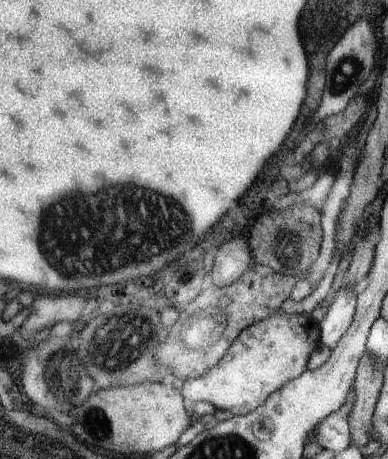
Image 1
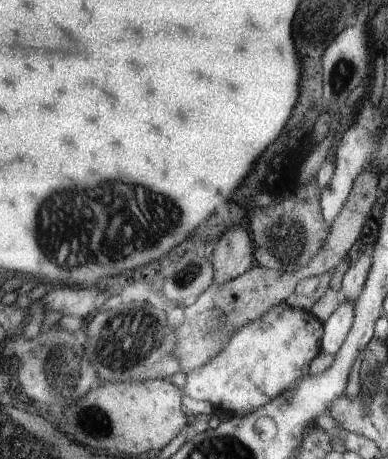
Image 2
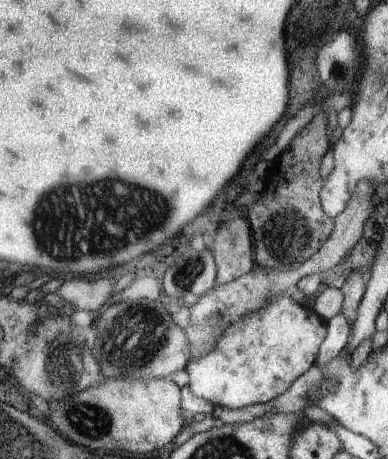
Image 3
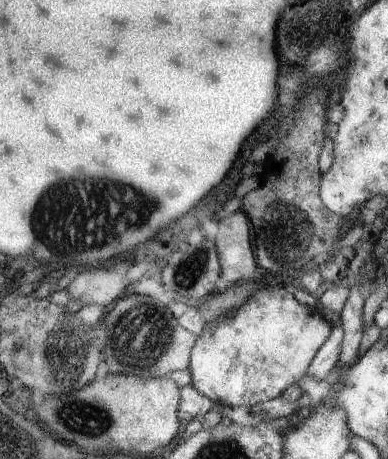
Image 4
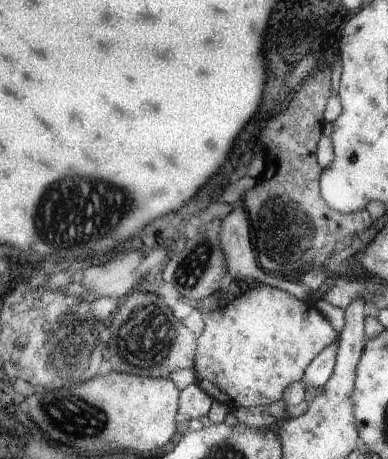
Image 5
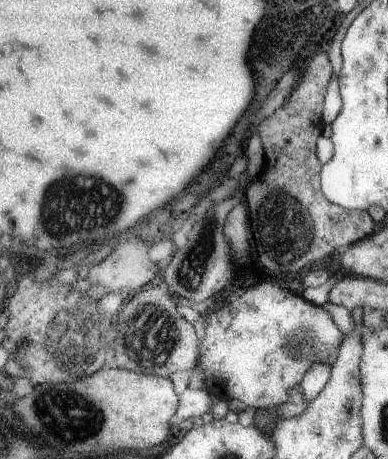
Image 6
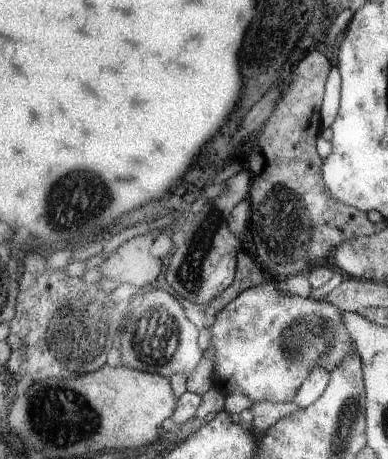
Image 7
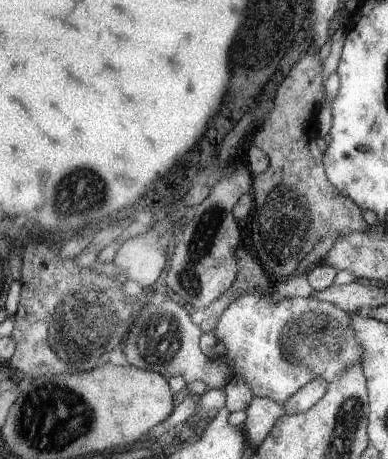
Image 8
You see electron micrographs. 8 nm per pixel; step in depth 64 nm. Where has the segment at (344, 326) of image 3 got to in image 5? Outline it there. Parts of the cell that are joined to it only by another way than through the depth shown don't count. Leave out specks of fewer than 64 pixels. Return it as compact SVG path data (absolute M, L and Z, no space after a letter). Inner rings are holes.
M339 336L333 344L325 346L313 360L311 364L307 366L305 370L305 376L301 380L303 388L309 390L309 388L323 388L331 374L333 374L333 368L335 368L335 358L337 358L337 346L339 346Z

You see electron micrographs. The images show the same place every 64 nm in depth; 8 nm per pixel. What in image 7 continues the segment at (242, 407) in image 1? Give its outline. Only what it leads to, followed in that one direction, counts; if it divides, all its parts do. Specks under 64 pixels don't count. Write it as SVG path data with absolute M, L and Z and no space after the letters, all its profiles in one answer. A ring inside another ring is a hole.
M261 282L235 296L215 314L209 328L213 348L211 386L221 394L241 392L251 404L287 404L315 366L331 372L351 352L353 342L339 320L337 306L283 294L277 284Z

